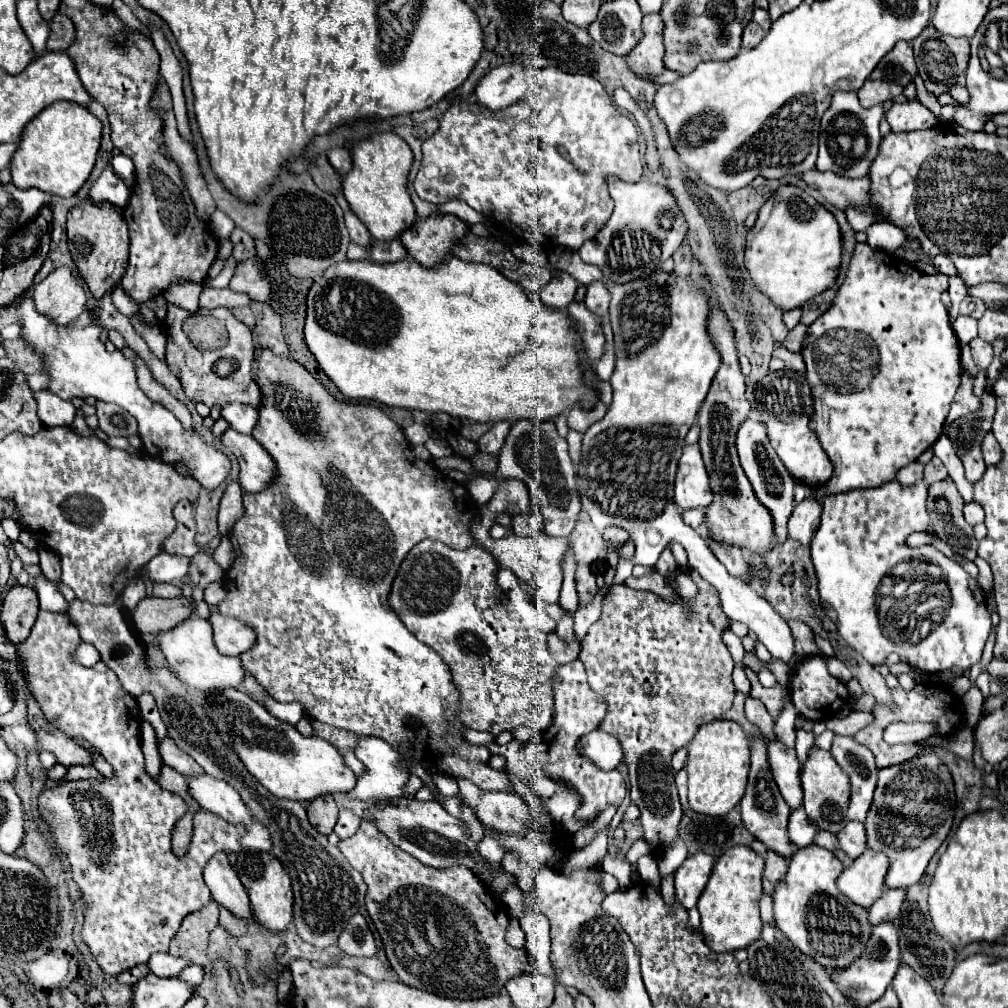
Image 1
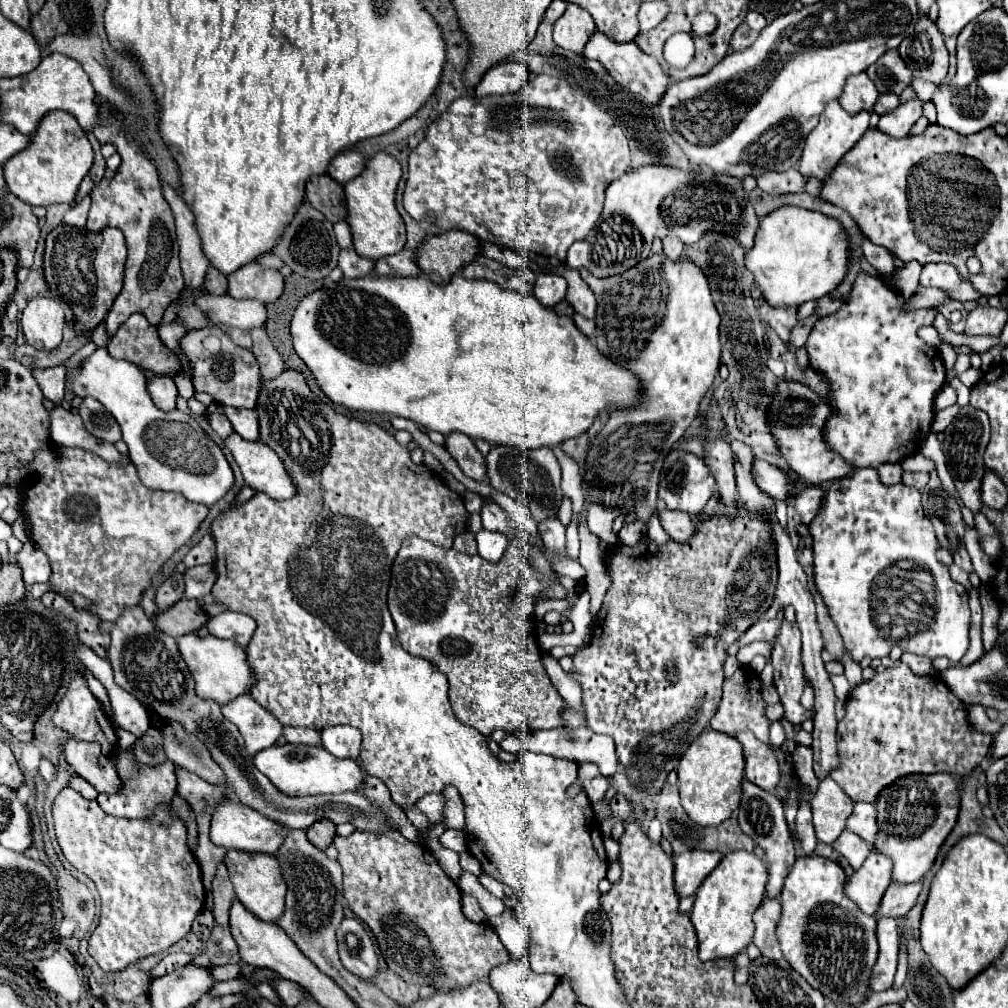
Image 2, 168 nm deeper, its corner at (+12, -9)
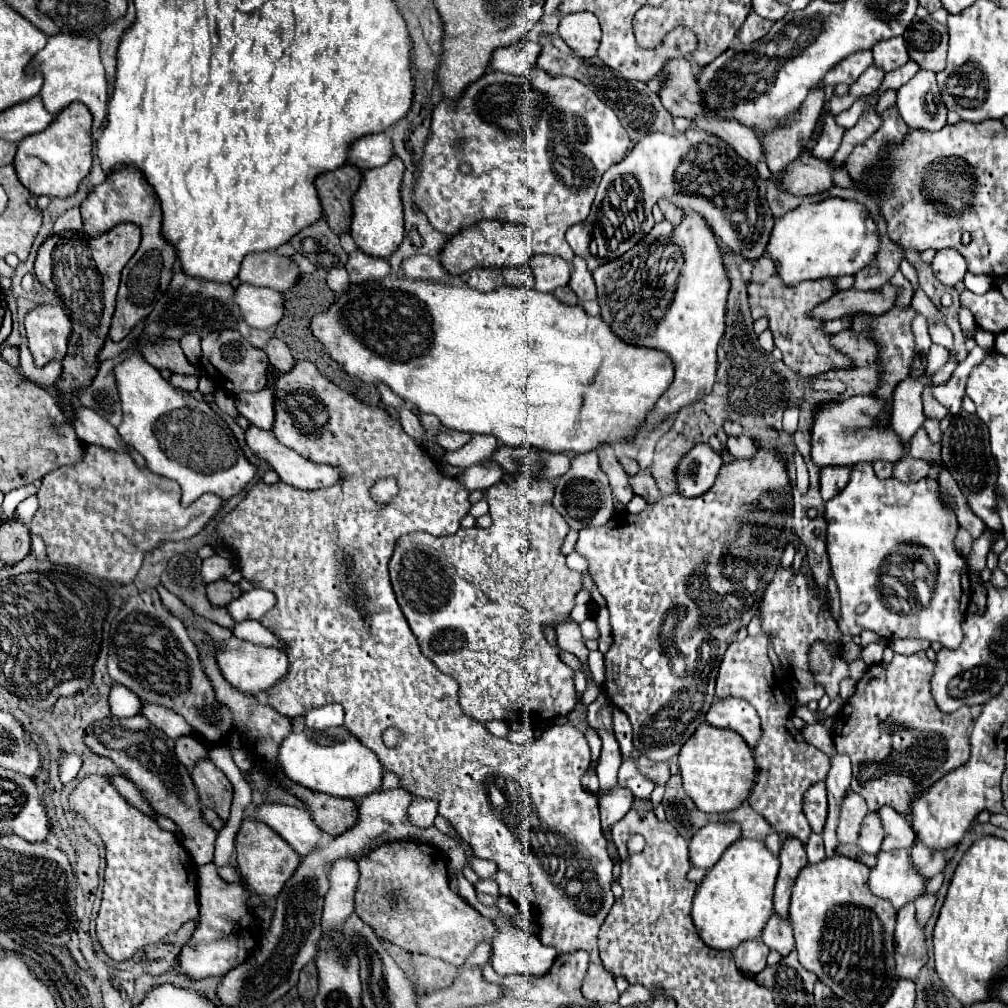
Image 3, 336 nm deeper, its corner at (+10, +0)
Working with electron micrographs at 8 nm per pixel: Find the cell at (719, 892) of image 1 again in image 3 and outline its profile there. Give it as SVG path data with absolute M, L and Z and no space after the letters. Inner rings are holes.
M740 838L722 854L700 882L692 906L692 920L706 946L714 950L734 950L744 940L756 938L762 932L766 916L774 912L772 892L778 868L778 858L764 842Z

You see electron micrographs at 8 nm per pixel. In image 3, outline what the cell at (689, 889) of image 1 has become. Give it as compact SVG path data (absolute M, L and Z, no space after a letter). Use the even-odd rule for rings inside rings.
M706 824L690 840L690 864L694 868L712 868L724 850L740 838L738 824Z

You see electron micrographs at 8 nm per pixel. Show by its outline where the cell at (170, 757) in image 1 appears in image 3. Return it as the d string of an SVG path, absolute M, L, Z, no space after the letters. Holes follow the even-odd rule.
M208 758L198 760L192 770L192 782L198 792L198 800L202 806L212 808L224 822L230 818L230 804L234 796L234 786L226 778L222 770L218 770Z

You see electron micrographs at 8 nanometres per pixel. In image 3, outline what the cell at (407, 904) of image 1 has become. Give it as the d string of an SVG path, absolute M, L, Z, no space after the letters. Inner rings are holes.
M386 842L378 846L374 852L356 858L360 868L360 882L356 890L356 914L372 924L380 938L386 938L394 946L410 952L424 954L432 958L442 958L454 968L464 968L468 956L476 950L478 944L492 944L496 932L494 922L478 914L470 904L466 904L458 894L454 894L448 886L448 858L440 848L430 848L420 842Z

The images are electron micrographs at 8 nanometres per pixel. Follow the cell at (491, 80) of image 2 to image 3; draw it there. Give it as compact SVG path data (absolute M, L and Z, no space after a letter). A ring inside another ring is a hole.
M520 40L518 44L512 44L512 46L506 46L506 48L498 48L492 54L490 70L524 76L526 72L530 72L535 66L538 54L540 54L538 42Z

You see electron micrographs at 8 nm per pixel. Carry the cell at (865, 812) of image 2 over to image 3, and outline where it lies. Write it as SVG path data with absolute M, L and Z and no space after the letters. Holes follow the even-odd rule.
M882 806L876 810L880 820L882 820L882 828L884 828L884 842L882 842L882 850L894 850L894 848L908 848L914 844L914 832L908 824L908 818L898 814L894 808L890 806Z

